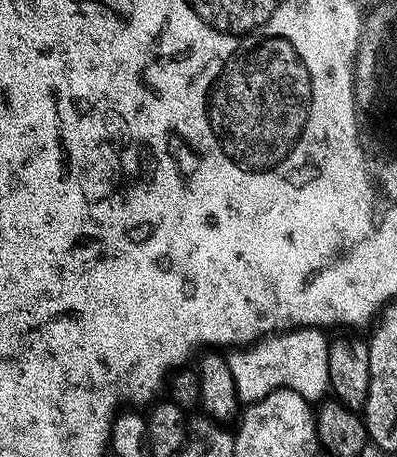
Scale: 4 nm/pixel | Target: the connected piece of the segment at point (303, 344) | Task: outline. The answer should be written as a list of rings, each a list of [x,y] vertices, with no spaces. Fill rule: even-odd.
[[[310,326],[271,334],[252,345],[233,350],[227,360],[239,402],[244,405],[255,403],[280,389],[290,389],[311,403],[321,400],[330,388],[329,342],[323,330]]]

